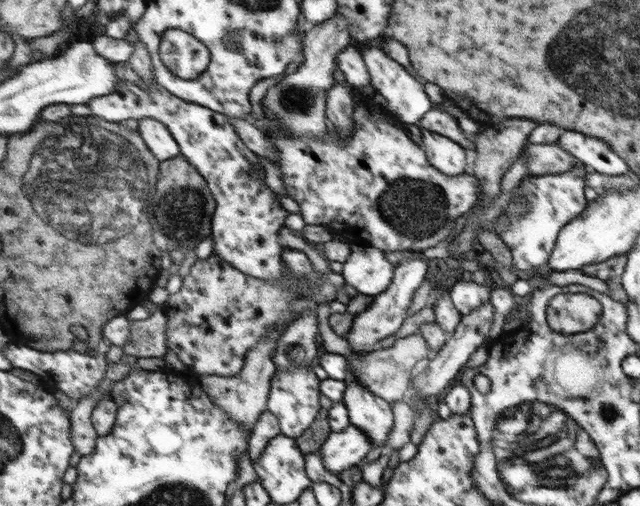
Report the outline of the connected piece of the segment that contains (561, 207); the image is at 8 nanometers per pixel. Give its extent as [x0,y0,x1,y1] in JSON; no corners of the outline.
[492,166,589,270]

